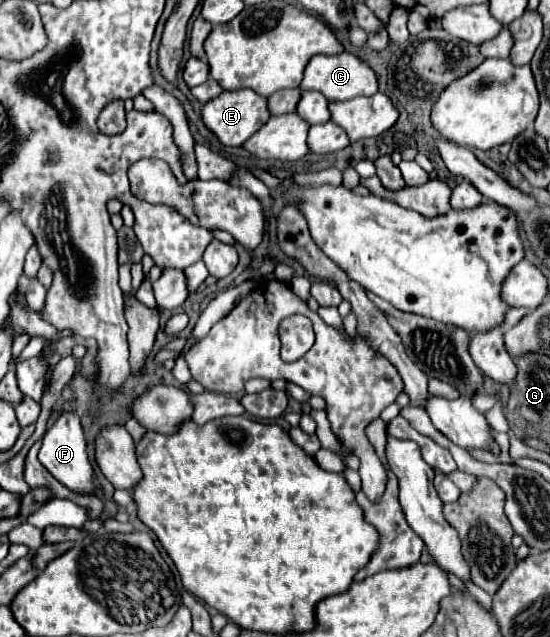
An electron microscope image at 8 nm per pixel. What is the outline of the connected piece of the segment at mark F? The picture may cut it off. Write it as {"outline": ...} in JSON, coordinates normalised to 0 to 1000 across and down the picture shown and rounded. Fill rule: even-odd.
{"outline":[[[138,647],[127,650],[109,650],[84,675],[76,688],[76,703],[69,713],[73,725],[95,741],[102,754],[109,754],[116,763],[124,763],[135,772],[171,772],[175,760],[167,754],[167,732],[160,725],[156,713],[156,691],[153,691],[153,675],[145,666],[145,653]]]}

